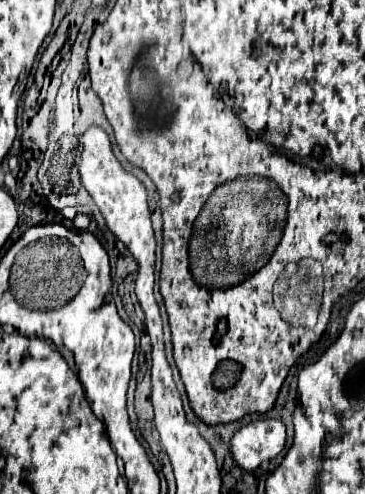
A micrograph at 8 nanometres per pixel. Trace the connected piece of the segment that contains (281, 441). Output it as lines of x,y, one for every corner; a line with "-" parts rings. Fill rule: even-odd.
267,418
241,426
231,442
229,452
237,466
243,470
255,470
261,462
275,458
285,446
285,426
281,420

